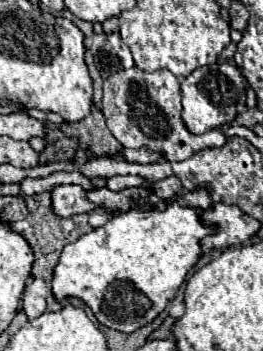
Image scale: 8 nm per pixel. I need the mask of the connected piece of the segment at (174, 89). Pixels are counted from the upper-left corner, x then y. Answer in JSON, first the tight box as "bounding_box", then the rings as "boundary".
{"bounding_box":[102,67,226,161],"boundary":[[[132,67],[110,75],[104,81],[102,113],[106,117],[108,129],[124,147],[138,149],[146,145],[154,151],[164,153],[166,161],[184,161],[200,149],[220,147],[226,143],[226,137],[218,131],[194,135],[186,129],[186,125],[180,119],[182,113],[180,81],[168,69],[146,73],[140,71],[138,67]]]}

